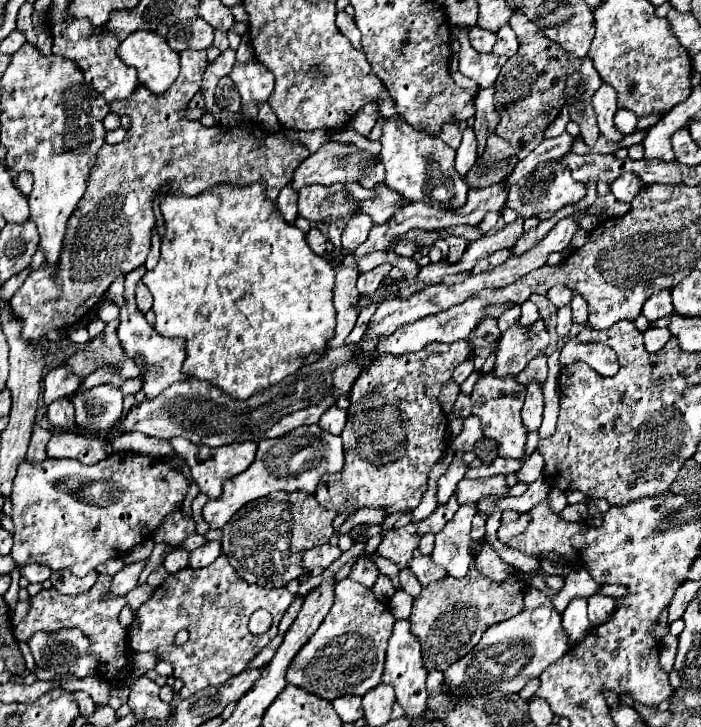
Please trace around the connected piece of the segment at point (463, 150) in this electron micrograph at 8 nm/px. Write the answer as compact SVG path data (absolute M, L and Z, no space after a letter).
M466 127L464 129L464 135L462 135L462 143L460 147L456 149L456 171L464 177L468 173L468 169L472 167L474 159L476 159L476 137L474 137L474 131L472 127Z

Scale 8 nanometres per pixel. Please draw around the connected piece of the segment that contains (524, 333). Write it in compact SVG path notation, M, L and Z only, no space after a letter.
M542 317L536 323L532 323L532 327L520 327L520 323L514 323L500 337L498 357L494 365L496 375L518 375L530 359L534 359L540 353L546 353L548 345L550 333Z

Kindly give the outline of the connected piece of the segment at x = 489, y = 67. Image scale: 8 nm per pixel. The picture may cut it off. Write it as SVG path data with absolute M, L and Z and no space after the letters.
M457 25L454 26L454 39L462 43L458 55L460 55L460 73L474 79L478 83L478 87L490 87L502 65L508 61L506 57L498 57L498 55L492 55L492 53L476 53L472 47L470 47L468 39L468 30L460 29Z

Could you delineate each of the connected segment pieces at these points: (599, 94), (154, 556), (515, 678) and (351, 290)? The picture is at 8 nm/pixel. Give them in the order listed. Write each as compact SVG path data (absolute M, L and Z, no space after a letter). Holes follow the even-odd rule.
M606 83L600 85L600 89L596 91L596 95L592 97L592 107L596 111L596 117L598 117L598 127L600 127L600 133L612 141L612 143L618 143L624 135L618 131L618 127L612 123L612 117L616 113L617 107L617 93Z
M165 543L155 544L150 557L147 559L146 566L140 574L138 584L145 583L150 573L163 563L166 547Z
M542 605L534 611L522 611L518 613L516 617L508 619L508 621L502 621L502 623L496 623L492 625L480 639L480 643L472 649L472 653L464 655L464 659L458 659L456 663L452 663L452 667L448 667L444 671L444 687L448 691L448 697L450 697L450 703L456 705L456 703L468 703L480 695L488 695L488 693L494 693L494 691L504 691L504 693L518 693L528 679L532 677L540 677L540 673L552 665L554 661L558 661L564 653L568 651L568 641L566 641L566 635L562 631L562 625L560 625L560 613L548 605ZM506 649L512 651L510 657L506 657L506 665L504 667L492 667L492 657L496 657L498 653L504 653Z
M338 267L336 269L336 287L334 287L334 307L338 311L338 323L336 323L336 335L330 341L330 349L338 347L346 341L350 331L356 325L358 313L356 303L360 301L360 295L356 291L356 279L358 279L358 267Z

